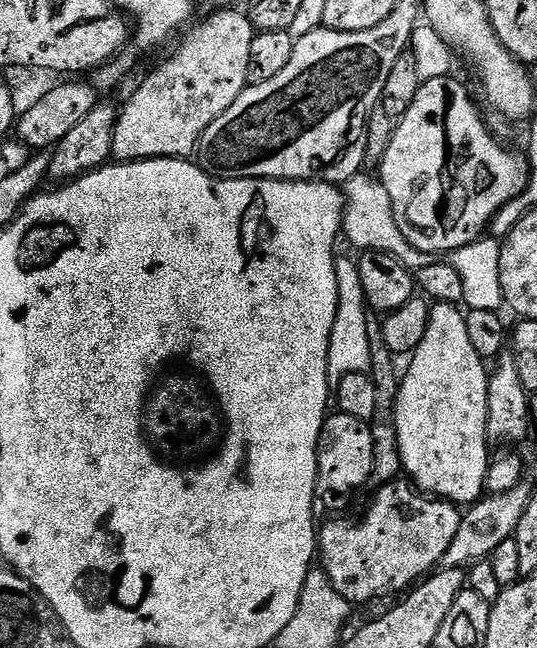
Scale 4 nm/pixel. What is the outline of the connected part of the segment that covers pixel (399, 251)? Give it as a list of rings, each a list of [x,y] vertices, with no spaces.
[[[357,174],[344,181],[344,226],[343,235],[354,247],[364,252],[385,252],[396,256],[403,264],[413,270],[426,263],[425,253],[419,252],[402,234],[398,222],[394,218],[394,210],[390,202],[390,194],[386,194],[386,186],[380,183],[375,175]]]

